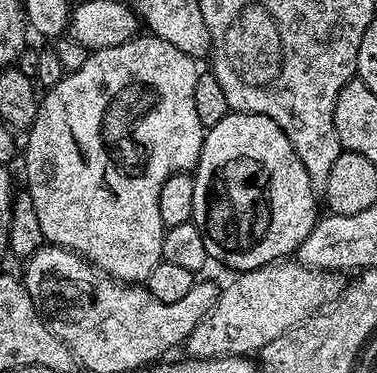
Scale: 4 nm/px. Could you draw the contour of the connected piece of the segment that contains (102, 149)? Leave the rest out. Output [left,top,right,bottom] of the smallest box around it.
[24,34,204,284]

